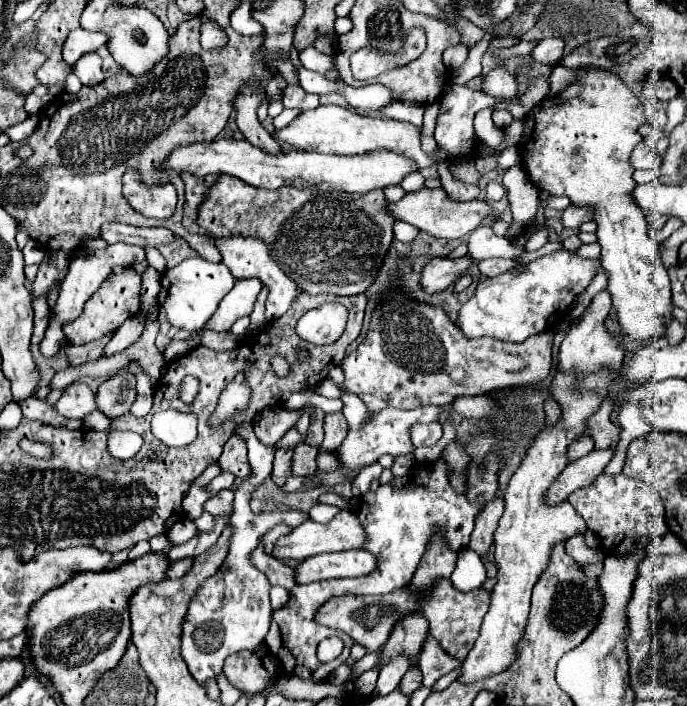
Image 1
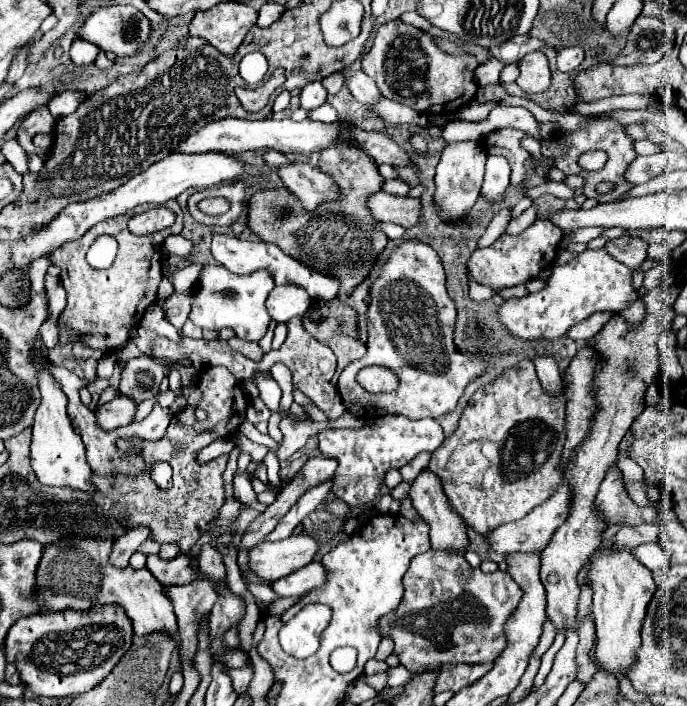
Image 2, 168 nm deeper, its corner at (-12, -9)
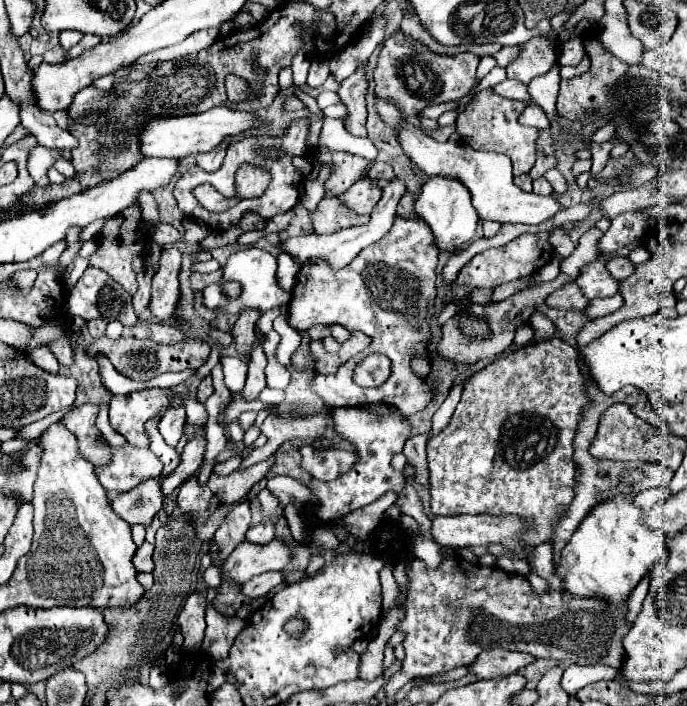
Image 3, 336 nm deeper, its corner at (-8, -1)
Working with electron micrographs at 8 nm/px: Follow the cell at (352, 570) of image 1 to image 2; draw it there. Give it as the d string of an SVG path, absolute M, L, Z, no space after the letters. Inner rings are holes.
M314 561L314 563L306 565L304 569L290 573L288 577L282 577L280 581L276 581L274 591L280 597L306 595L312 589L318 589L320 585L324 585L326 579L328 579L328 569L324 569L324 565L320 561Z

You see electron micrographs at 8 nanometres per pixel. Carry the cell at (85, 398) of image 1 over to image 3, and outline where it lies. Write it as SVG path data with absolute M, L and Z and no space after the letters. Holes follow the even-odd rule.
M142 389L132 395L116 395L110 401L110 423L134 447L148 447L146 421L162 417L172 407L174 393L170 389Z

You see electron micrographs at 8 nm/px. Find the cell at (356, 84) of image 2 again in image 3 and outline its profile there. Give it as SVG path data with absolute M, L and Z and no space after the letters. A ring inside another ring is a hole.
M376 99L376 109L382 115L382 119L396 129L400 145L404 153L430 177L446 175L446 177L456 177L464 187L472 193L472 205L480 213L482 219L488 221L498 221L498 223L512 223L512 225L540 225L554 217L558 211L562 211L562 205L554 197L542 197L536 193L526 193L522 191L512 177L512 163L506 155L502 153L492 153L492 151L476 151L462 141L446 141L438 143L426 131L416 129L404 121L400 111L384 101Z

